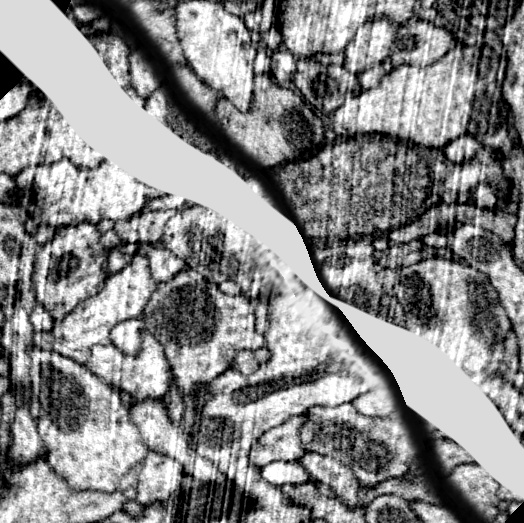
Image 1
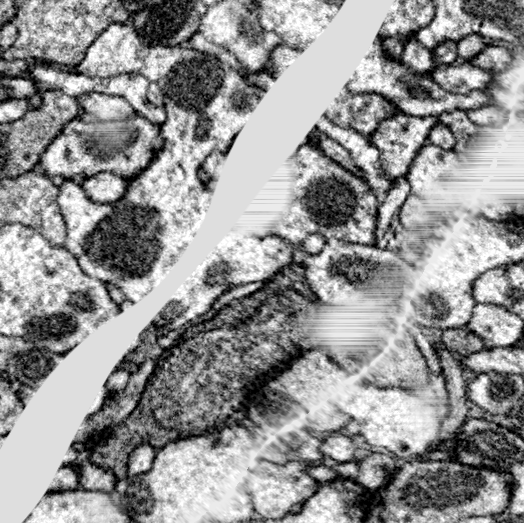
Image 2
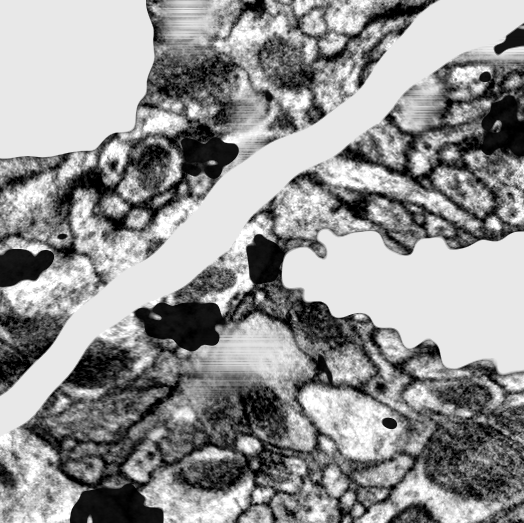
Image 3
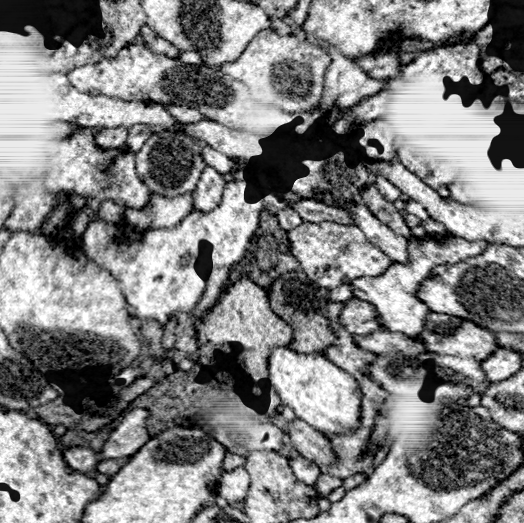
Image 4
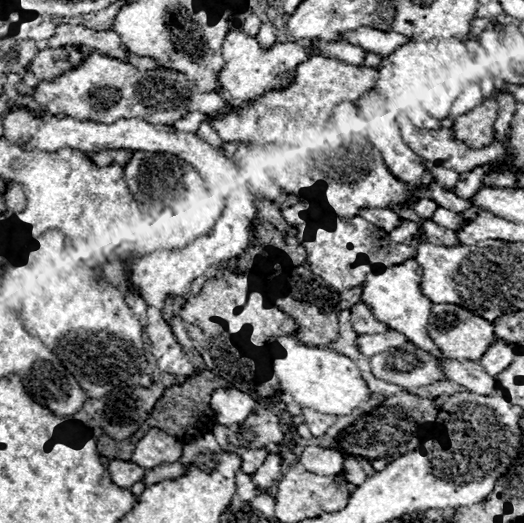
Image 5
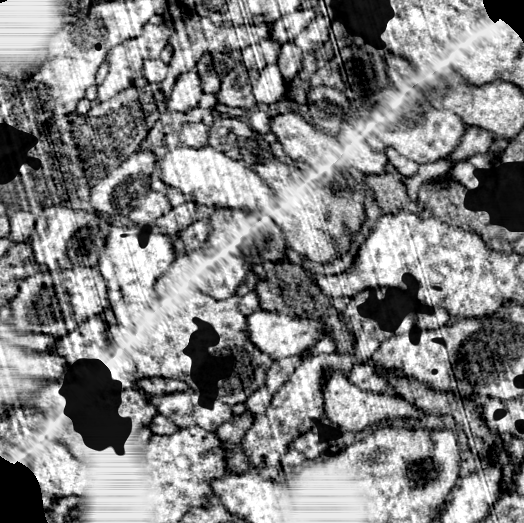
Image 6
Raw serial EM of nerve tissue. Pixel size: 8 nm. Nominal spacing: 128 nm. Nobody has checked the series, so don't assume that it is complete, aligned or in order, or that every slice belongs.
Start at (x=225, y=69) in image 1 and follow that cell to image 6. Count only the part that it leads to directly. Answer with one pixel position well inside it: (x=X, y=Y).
(x=211, y=177)

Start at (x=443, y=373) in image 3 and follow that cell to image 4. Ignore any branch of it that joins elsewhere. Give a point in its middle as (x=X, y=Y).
(x=384, y=342)

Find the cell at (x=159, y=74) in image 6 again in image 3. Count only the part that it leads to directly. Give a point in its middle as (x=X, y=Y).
(x=336, y=483)

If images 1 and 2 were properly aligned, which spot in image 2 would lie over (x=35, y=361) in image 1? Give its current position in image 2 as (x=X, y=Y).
(x=426, y=86)

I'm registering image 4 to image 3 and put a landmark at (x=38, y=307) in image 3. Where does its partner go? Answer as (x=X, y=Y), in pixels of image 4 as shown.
(x=54, y=318)

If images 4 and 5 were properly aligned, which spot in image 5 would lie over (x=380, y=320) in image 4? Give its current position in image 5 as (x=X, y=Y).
(x=400, y=316)

